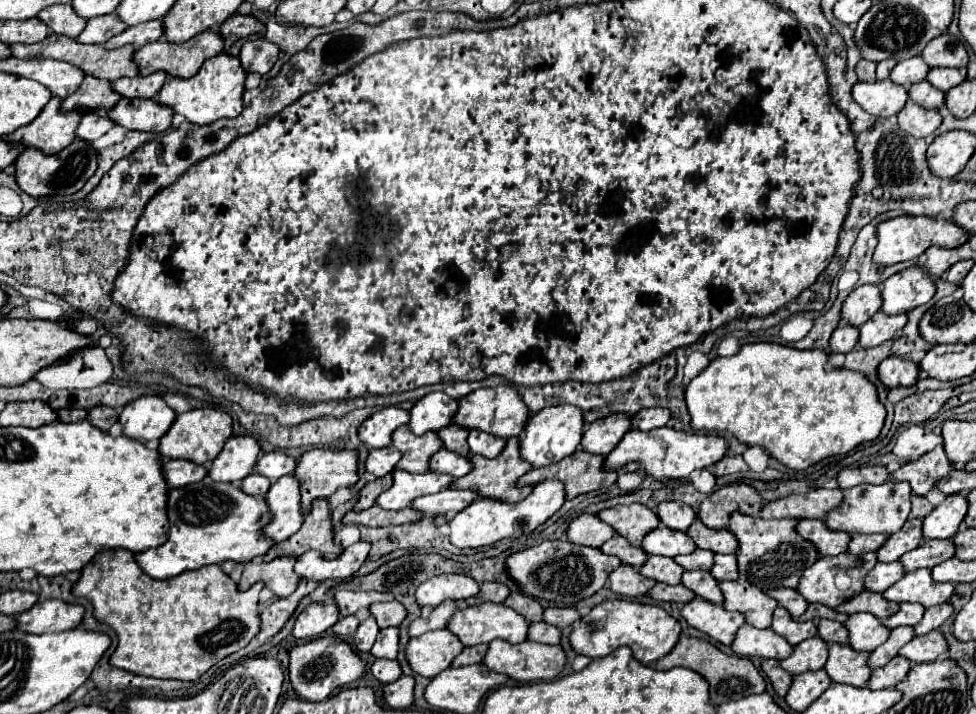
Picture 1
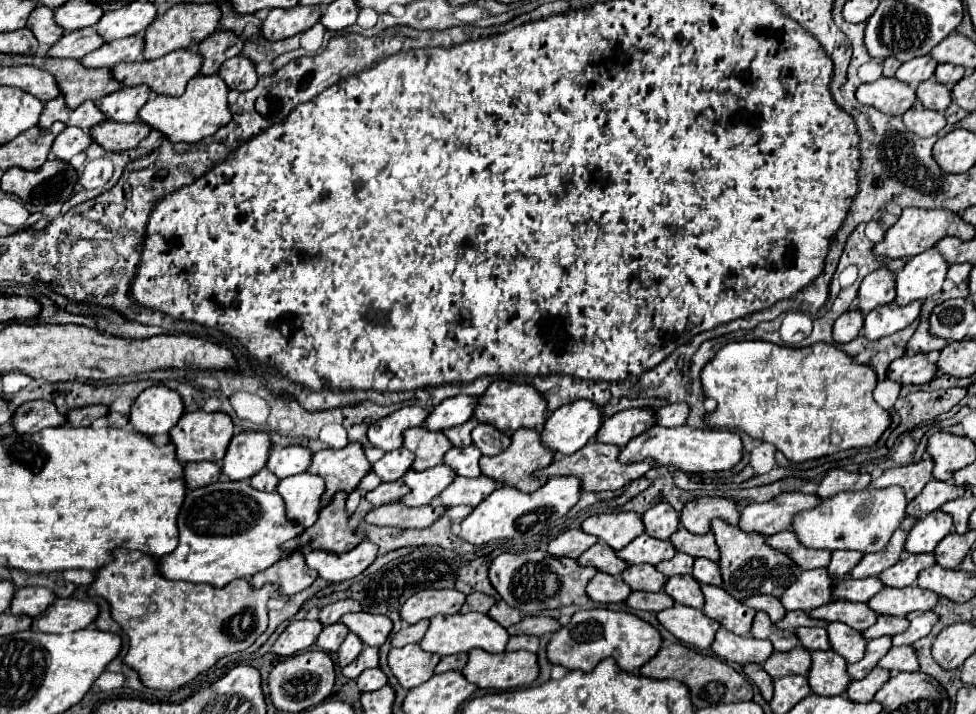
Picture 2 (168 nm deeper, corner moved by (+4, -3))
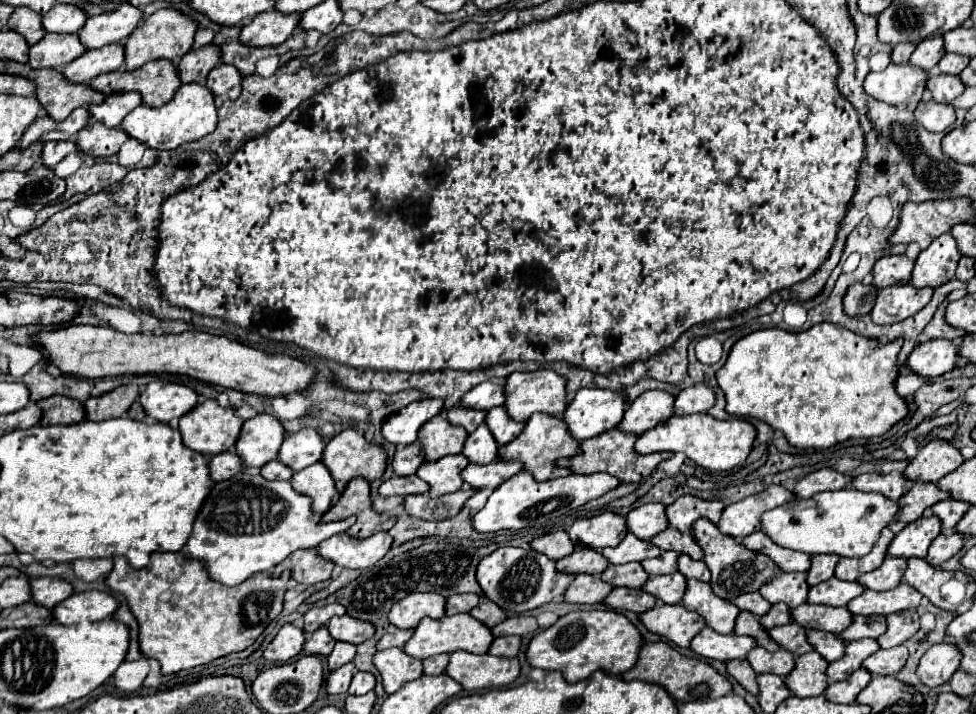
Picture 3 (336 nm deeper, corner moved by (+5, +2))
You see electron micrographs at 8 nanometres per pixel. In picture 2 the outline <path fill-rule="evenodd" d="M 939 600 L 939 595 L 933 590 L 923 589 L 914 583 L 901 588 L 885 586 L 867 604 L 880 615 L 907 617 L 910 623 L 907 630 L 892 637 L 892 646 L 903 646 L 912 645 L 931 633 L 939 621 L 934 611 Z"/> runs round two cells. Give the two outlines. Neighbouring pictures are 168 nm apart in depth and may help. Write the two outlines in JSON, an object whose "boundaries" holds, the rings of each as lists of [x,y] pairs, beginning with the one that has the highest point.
{"boundaries":[[[[914,583],[901,588],[885,586],[867,604],[880,615],[907,617],[913,611],[934,610],[939,600],[939,595],[933,590],[923,589]]],[[[934,610],[913,611],[907,614],[909,627],[903,633],[892,637],[892,646],[912,645],[918,642],[920,638],[924,638],[931,633],[936,622],[939,621],[939,616]]]]}

